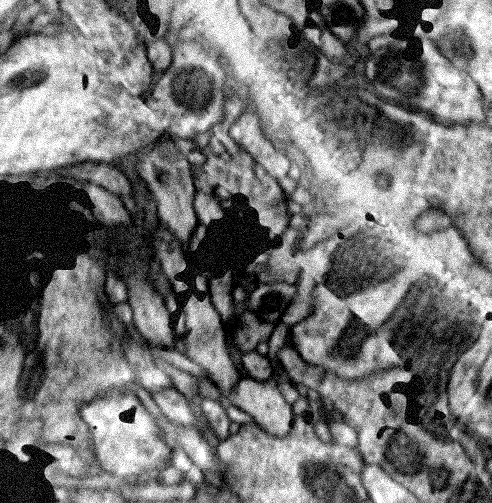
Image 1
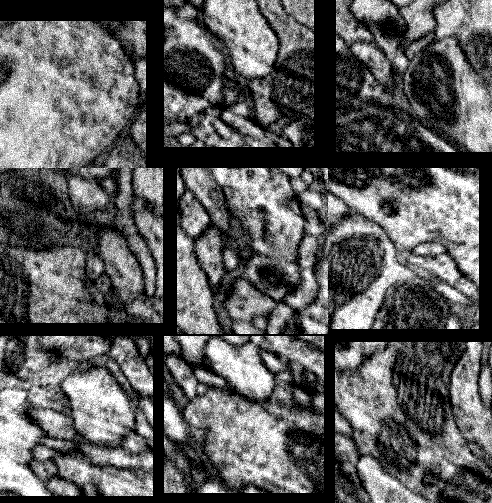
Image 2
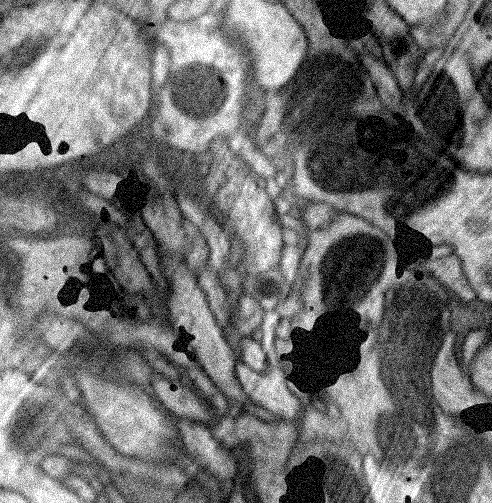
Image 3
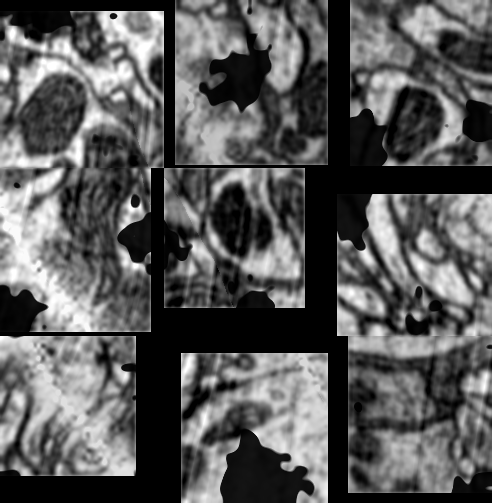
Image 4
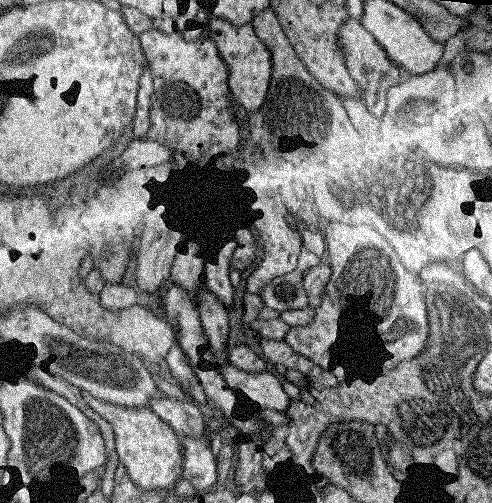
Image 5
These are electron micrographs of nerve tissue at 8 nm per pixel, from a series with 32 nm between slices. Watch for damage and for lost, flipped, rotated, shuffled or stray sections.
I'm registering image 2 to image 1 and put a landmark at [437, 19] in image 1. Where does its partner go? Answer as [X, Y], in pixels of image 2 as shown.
[462, 23]

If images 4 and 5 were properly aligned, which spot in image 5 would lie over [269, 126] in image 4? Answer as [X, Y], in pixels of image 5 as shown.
[238, 137]

